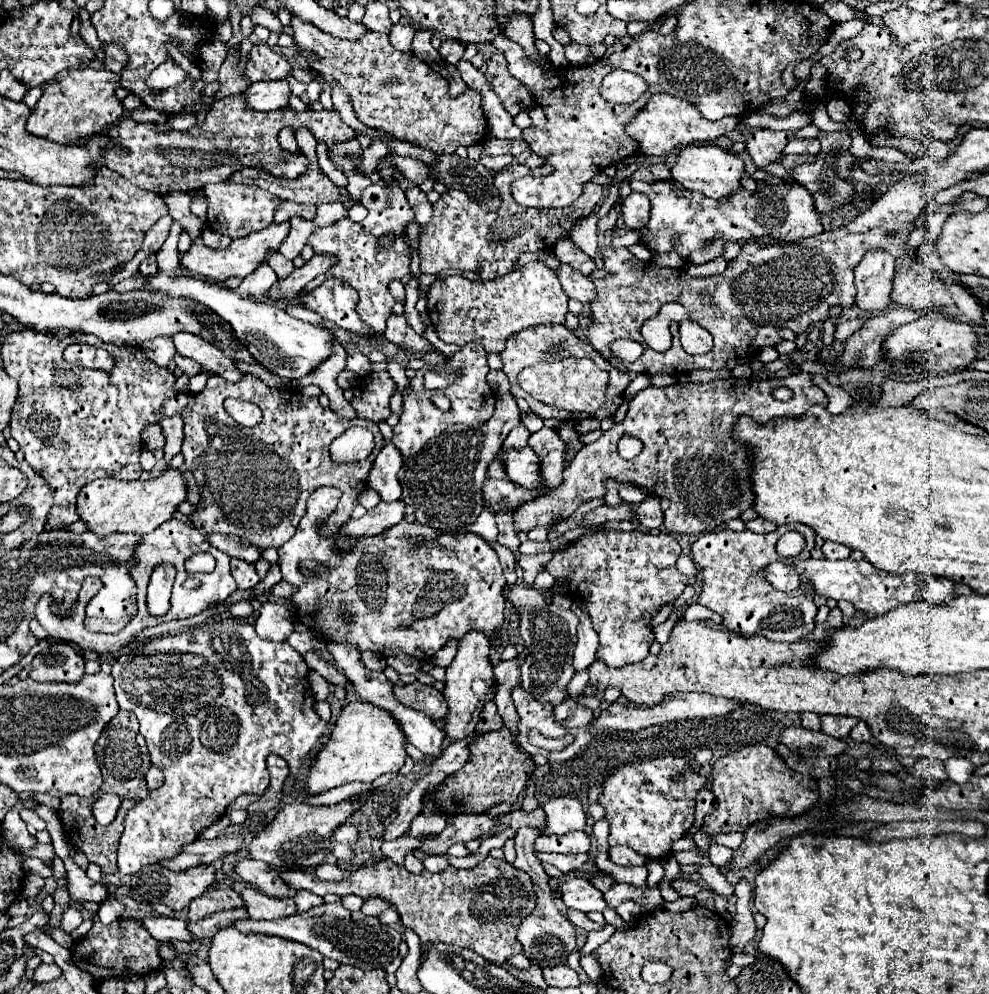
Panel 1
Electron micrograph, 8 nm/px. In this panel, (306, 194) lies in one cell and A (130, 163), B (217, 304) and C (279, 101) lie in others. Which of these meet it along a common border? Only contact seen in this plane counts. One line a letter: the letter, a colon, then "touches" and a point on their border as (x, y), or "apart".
A: touches (274, 174)
B: apart
C: apart

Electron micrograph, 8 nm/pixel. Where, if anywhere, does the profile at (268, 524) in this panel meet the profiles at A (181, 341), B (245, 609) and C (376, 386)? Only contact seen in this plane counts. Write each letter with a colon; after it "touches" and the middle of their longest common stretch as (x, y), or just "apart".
A: touches (225, 379)
B: apart
C: touches (366, 419)

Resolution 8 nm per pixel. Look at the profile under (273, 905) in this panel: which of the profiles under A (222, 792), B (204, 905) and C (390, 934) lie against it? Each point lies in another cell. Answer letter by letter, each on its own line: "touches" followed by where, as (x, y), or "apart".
A: apart
B: touches (240, 898)
C: touches (271, 919)

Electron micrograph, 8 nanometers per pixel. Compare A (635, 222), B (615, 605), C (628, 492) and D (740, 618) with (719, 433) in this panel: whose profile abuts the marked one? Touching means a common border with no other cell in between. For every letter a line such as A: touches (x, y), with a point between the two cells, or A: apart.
A: apart
B: touches (669, 532)
C: touches (636, 486)
D: touches (711, 531)

